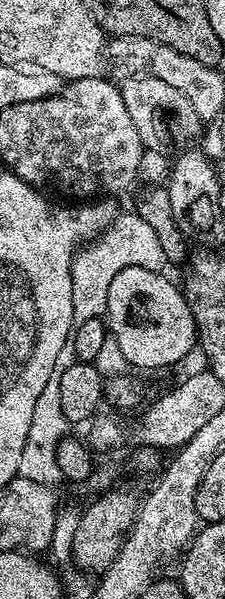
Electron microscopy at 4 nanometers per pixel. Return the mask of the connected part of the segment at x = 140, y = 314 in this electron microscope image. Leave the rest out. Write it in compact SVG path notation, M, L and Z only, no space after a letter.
M127 267L122 269L122 273L118 273L118 277L114 277L114 281L110 281L106 326L111 338L118 341L118 349L122 349L122 357L129 368L145 367L152 371L155 367L172 367L175 363L182 362L197 346L192 308L189 307L183 290L177 284L175 287L160 271Z

